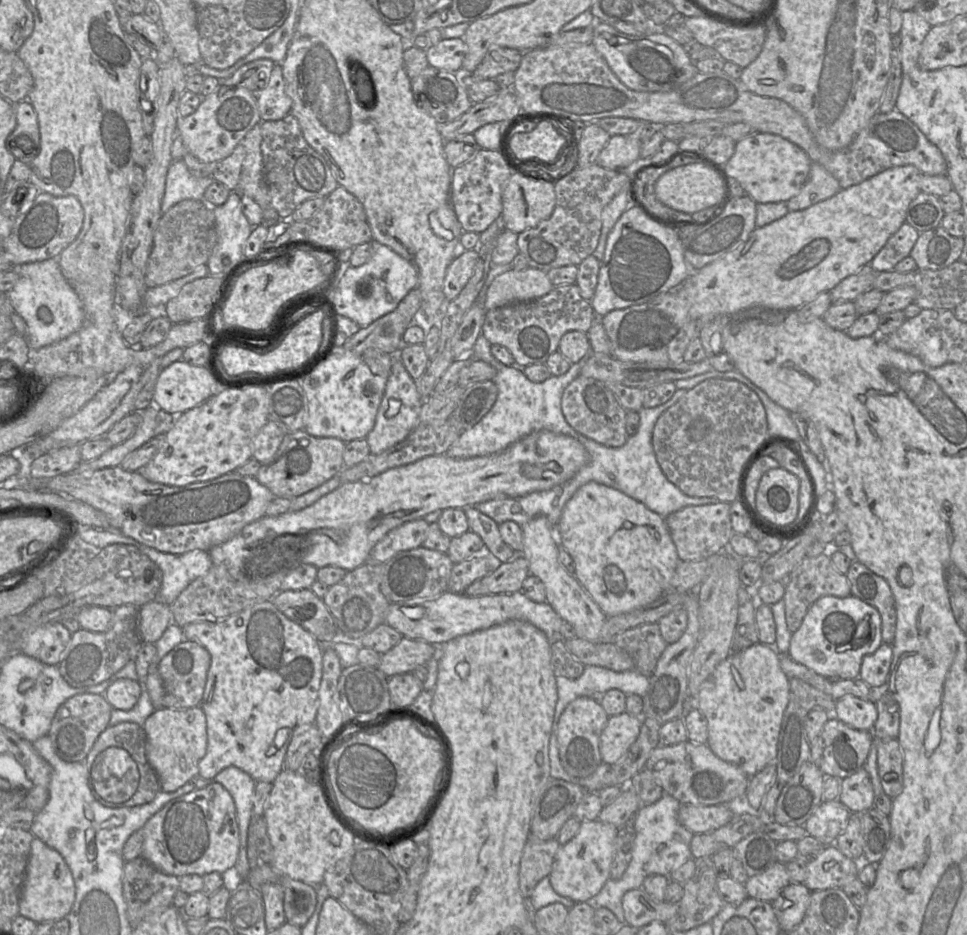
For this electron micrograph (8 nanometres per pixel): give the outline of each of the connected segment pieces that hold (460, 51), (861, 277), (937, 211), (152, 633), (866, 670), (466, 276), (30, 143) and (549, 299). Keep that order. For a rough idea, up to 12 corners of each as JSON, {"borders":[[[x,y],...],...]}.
{"borders":[[[442,39],[426,50],[429,65],[462,71],[467,45]],[[870,264],[828,291],[832,303],[854,301],[874,289]],[[920,192],[905,222],[921,233],[939,227],[940,197]],[[170,605],[139,607],[143,643],[157,642],[171,622]],[[883,642],[863,657],[859,677],[886,686],[892,645]],[[466,250],[446,270],[443,293],[454,300],[472,277],[476,250]],[[27,99],[14,104],[16,127],[6,147],[30,164],[40,151],[37,113]],[[576,283],[487,310],[481,333],[544,364],[595,317]]]}

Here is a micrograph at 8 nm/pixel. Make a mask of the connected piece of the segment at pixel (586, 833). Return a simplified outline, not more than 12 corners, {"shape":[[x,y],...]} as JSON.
{"shape":[[582,821],[560,845],[554,891],[591,902],[610,878],[617,831]]}

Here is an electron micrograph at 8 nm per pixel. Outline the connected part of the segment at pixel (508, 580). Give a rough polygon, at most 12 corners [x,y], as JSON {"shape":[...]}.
{"shape":[[518,554],[472,583],[468,596],[521,591],[530,574]]}

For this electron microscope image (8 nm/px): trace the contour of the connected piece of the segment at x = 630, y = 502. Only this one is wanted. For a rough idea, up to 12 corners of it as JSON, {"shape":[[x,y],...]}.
{"shape":[[590,481],[555,527],[607,616],[668,591],[665,518]]}

